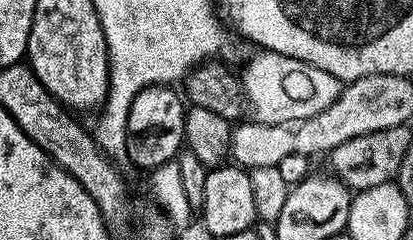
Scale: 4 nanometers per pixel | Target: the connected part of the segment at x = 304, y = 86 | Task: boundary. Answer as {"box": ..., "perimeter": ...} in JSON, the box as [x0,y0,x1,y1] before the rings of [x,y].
{"box":[241,52,343,124],"perimeter":[[[258,52],[258,55],[246,66],[246,71],[241,71],[242,87],[246,89],[246,101],[256,113],[257,121],[264,124],[280,124],[288,120],[300,120],[308,116],[316,116],[318,112],[324,112],[330,104],[338,98],[342,91],[343,83],[336,76],[324,72],[315,66],[309,66],[295,58],[289,58],[283,54],[271,54],[269,52]]]}

